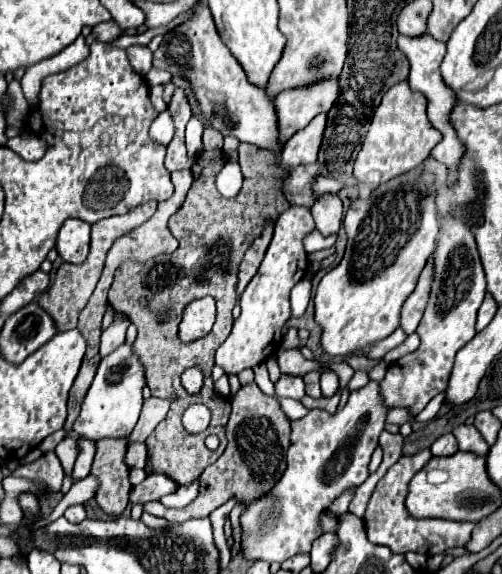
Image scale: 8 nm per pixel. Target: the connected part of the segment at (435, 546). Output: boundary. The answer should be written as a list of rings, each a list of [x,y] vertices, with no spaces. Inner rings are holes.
[[[426,450],[414,454],[414,456],[402,456],[388,472],[386,476],[378,482],[374,488],[366,512],[364,512],[364,524],[368,532],[368,540],[372,544],[384,544],[392,548],[396,554],[406,554],[406,552],[418,552],[424,556],[434,556],[434,554],[446,554],[452,548],[464,548],[468,540],[472,538],[472,522],[452,522],[452,520],[416,520],[412,518],[406,508],[404,508],[404,496],[406,496],[406,486],[410,478],[426,464]]]

